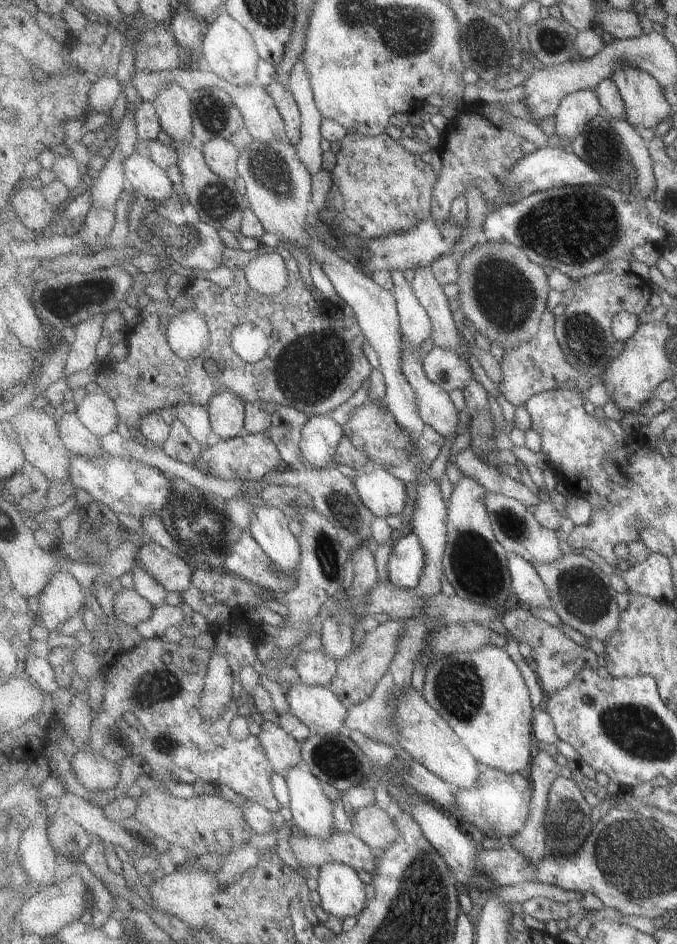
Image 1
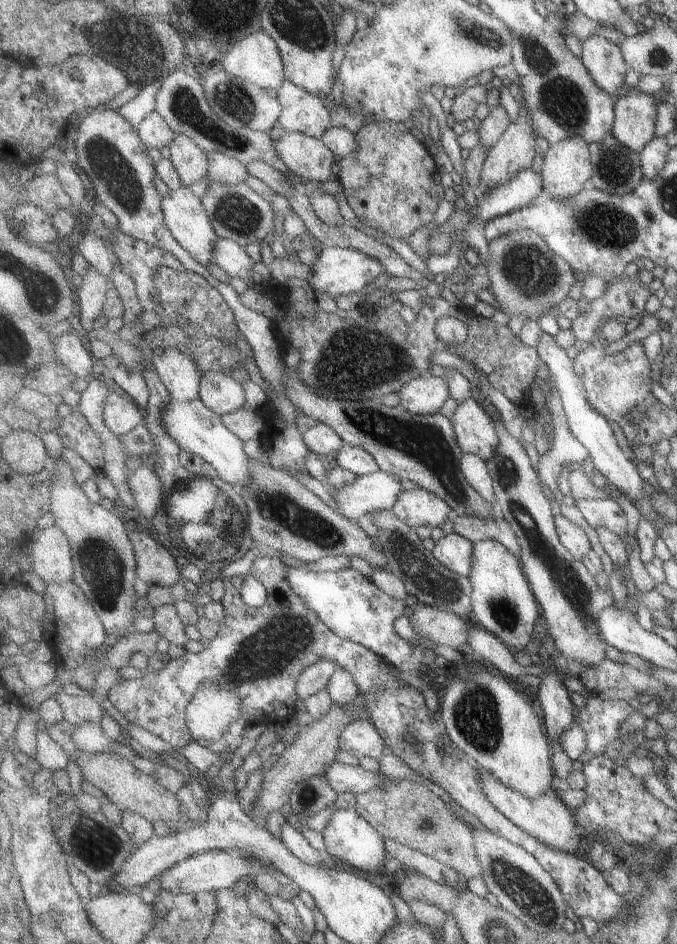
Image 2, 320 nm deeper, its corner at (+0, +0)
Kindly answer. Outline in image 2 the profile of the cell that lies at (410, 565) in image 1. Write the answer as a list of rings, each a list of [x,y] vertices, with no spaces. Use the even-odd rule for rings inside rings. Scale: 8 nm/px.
[[[457,533],[445,534],[434,542],[431,554],[437,562],[457,575],[470,577],[473,566],[473,542]]]

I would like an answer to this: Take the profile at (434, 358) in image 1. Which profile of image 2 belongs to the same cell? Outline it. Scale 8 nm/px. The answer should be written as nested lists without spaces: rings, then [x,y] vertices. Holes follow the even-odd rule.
[[[430,375],[419,376],[411,380],[398,393],[400,406],[412,414],[434,414],[451,397],[450,387],[445,378]]]

